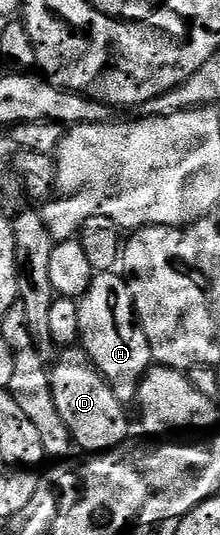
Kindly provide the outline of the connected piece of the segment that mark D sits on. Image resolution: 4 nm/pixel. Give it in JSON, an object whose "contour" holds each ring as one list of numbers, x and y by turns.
{"contour":[[78,346,64,348,50,370,52,394,59,415,68,427,74,444,86,454,100,455,120,448,129,433,129,419,124,402,111,391,105,377,93,365,85,350]]}

